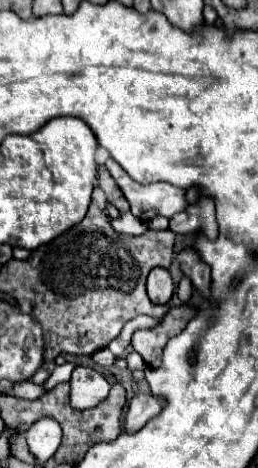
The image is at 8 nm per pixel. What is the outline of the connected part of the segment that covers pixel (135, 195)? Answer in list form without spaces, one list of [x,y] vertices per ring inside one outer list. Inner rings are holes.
[[[112,158],[106,160],[106,170],[116,180],[124,198],[130,202],[130,212],[140,220],[152,220],[154,216],[172,218],[174,214],[186,210],[186,190],[172,186],[168,182],[142,186],[134,182]]]

